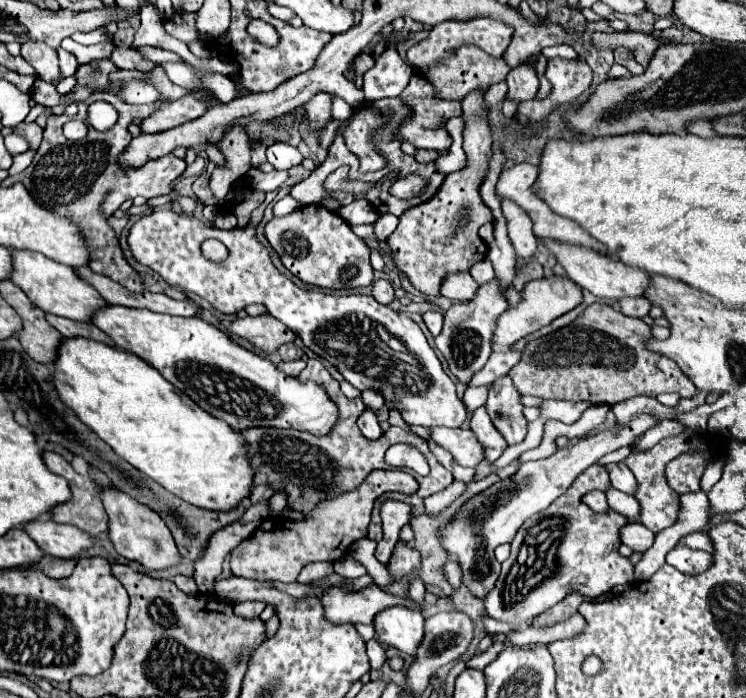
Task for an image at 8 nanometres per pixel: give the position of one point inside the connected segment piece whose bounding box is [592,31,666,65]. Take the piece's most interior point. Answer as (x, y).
(642, 46)

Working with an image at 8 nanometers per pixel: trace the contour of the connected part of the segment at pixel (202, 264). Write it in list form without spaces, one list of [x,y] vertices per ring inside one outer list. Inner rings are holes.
[[[158,209],[150,215],[144,215],[140,221],[136,221],[130,229],[128,243],[132,249],[132,255],[138,259],[138,263],[148,265],[154,269],[162,279],[172,285],[180,287],[186,293],[194,293],[202,299],[206,299],[214,309],[222,313],[236,313],[238,309],[244,309],[250,303],[262,303],[266,305],[268,313],[282,321],[288,329],[292,329],[308,349],[312,349],[316,355],[330,361],[342,377],[352,383],[356,389],[374,389],[380,391],[386,399],[386,407],[396,407],[402,413],[402,419],[410,425],[424,425],[424,427],[460,427],[466,417],[466,405],[456,395],[456,385],[452,379],[442,371],[442,365],[434,353],[434,349],[428,345],[422,329],[406,315],[392,311],[386,305],[380,305],[370,295],[334,295],[334,293],[320,293],[320,291],[308,291],[294,285],[284,273],[280,273],[270,255],[268,249],[256,239],[256,223],[246,227],[234,227],[230,231],[216,229],[212,225],[206,225],[204,221],[196,219],[194,215],[184,215],[176,209]],[[206,239],[218,239],[228,247],[228,257],[220,263],[208,261],[200,245]]]

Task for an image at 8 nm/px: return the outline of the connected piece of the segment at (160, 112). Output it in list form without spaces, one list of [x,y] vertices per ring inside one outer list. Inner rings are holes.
[[[186,95],[174,103],[162,105],[160,109],[156,107],[146,119],[142,119],[140,123],[140,131],[142,133],[162,133],[168,131],[172,127],[178,127],[180,123],[186,123],[190,119],[198,119],[208,107],[216,105],[218,99],[214,99],[210,105],[198,101],[192,95]]]

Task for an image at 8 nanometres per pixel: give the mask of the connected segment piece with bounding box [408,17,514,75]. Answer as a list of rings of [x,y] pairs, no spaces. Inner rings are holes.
[[[476,17],[470,21],[444,21],[444,23],[436,25],[424,41],[420,41],[408,49],[408,61],[414,65],[416,73],[424,75],[434,63],[440,61],[440,57],[444,57],[446,51],[458,49],[462,43],[472,43],[492,57],[504,57],[504,51],[508,49],[510,41],[512,41],[512,33],[514,33],[514,29],[510,25],[504,25],[502,21],[496,21],[492,17]]]

